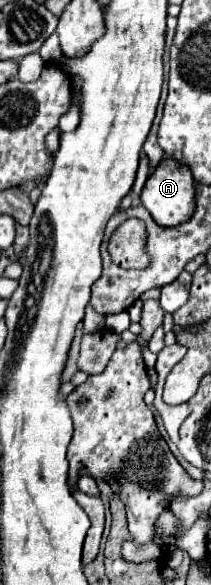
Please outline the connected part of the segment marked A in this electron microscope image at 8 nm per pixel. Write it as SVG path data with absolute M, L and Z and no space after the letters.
M172 157L162 159L158 167L148 175L146 185L140 193L140 201L158 225L180 225L188 221L188 217L194 213L194 179L190 169L186 169L182 163L176 167L176 161Z

